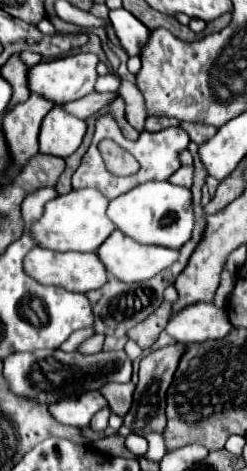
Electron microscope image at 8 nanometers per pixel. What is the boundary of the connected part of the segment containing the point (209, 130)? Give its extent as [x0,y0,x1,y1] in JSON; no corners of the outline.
[182,122,216,144]

